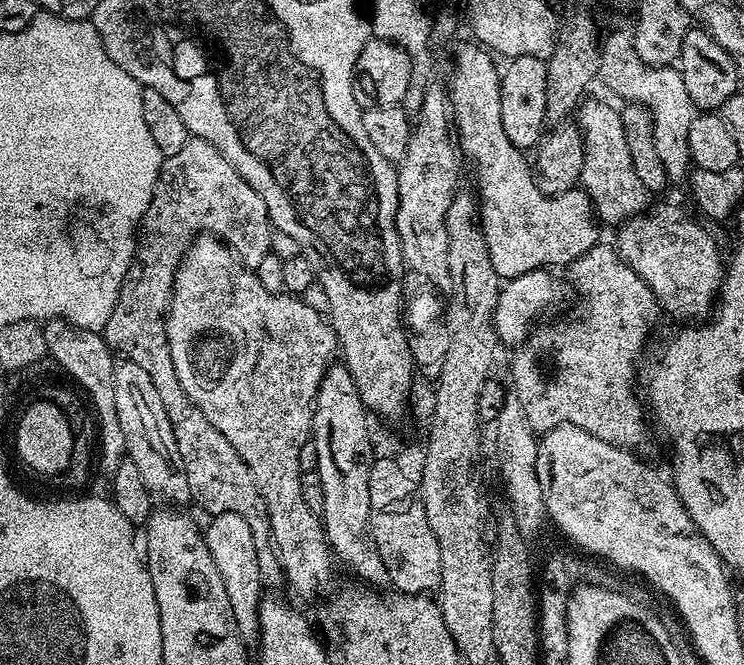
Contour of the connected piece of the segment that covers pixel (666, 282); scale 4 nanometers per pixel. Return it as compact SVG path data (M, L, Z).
M653 203L648 211L631 217L619 225L620 232L614 239L614 247L621 258L650 286L661 309L672 316L681 316L684 322L700 322L713 311L718 300L720 285L724 278L725 261L720 261L720 248L716 240L699 224L699 219L691 220L676 204Z

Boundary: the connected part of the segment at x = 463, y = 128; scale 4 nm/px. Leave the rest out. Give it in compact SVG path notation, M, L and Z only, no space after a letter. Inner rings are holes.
M471 42L472 44L464 44L456 52L456 69L452 72L452 77L446 83L446 91L448 93L448 100L452 104L452 122L454 125L455 135L458 137L458 148L462 153L463 159L468 160L476 167L476 185L475 191L478 193L480 202L480 229L486 238L486 246L490 250L490 266L494 266L494 270L500 275L501 281L507 282L518 278L527 272L538 272L541 270L551 269L551 264L561 264L567 266L573 264L578 258L582 258L582 254L586 254L586 250L590 250L601 239L600 232L596 229L598 225L598 217L592 207L592 199L585 194L579 187L571 188L568 192L563 192L557 196L547 196L542 194L542 190L536 185L536 177L534 175L533 165L530 163L523 151L514 146L514 142L510 142L510 138L506 138L506 130L502 130L502 122L500 115L502 114L502 102L500 101L500 73L501 69L496 68L497 61L494 59L493 53L489 52L487 48L481 46L479 43Z

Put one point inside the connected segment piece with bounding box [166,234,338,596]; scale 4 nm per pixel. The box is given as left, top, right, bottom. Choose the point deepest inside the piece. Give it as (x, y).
(252, 360)

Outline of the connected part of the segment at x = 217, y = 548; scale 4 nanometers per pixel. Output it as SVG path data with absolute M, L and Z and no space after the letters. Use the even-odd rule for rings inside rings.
M218 514L207 521L203 529L206 550L210 550L210 558L214 558L214 566L218 566L218 575L226 586L226 594L230 597L230 610L234 610L234 622L238 622L238 634L245 645L252 646L260 638L260 602L266 589L258 570L258 550L254 550L254 534L250 534L250 526L239 514Z

